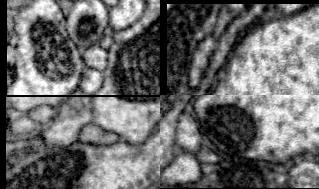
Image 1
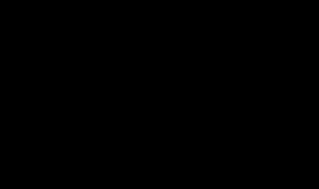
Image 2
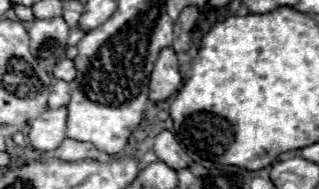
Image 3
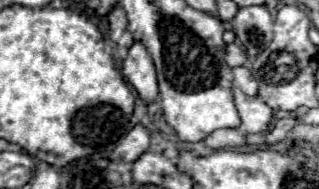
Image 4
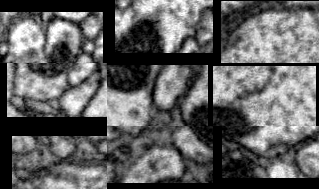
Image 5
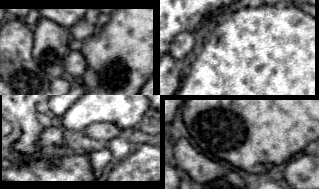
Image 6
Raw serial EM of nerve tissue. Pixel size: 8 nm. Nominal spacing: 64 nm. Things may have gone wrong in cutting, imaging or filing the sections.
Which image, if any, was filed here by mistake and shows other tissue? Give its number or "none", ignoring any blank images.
none

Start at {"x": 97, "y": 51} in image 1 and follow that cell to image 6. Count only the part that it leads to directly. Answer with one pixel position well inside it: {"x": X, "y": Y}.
{"x": 76, "y": 65}

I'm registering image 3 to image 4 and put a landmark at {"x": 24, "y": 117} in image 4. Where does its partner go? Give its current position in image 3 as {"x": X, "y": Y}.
{"x": 281, "y": 125}

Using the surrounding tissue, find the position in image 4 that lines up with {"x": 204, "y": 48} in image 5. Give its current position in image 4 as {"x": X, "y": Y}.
{"x": 123, "y": 59}

